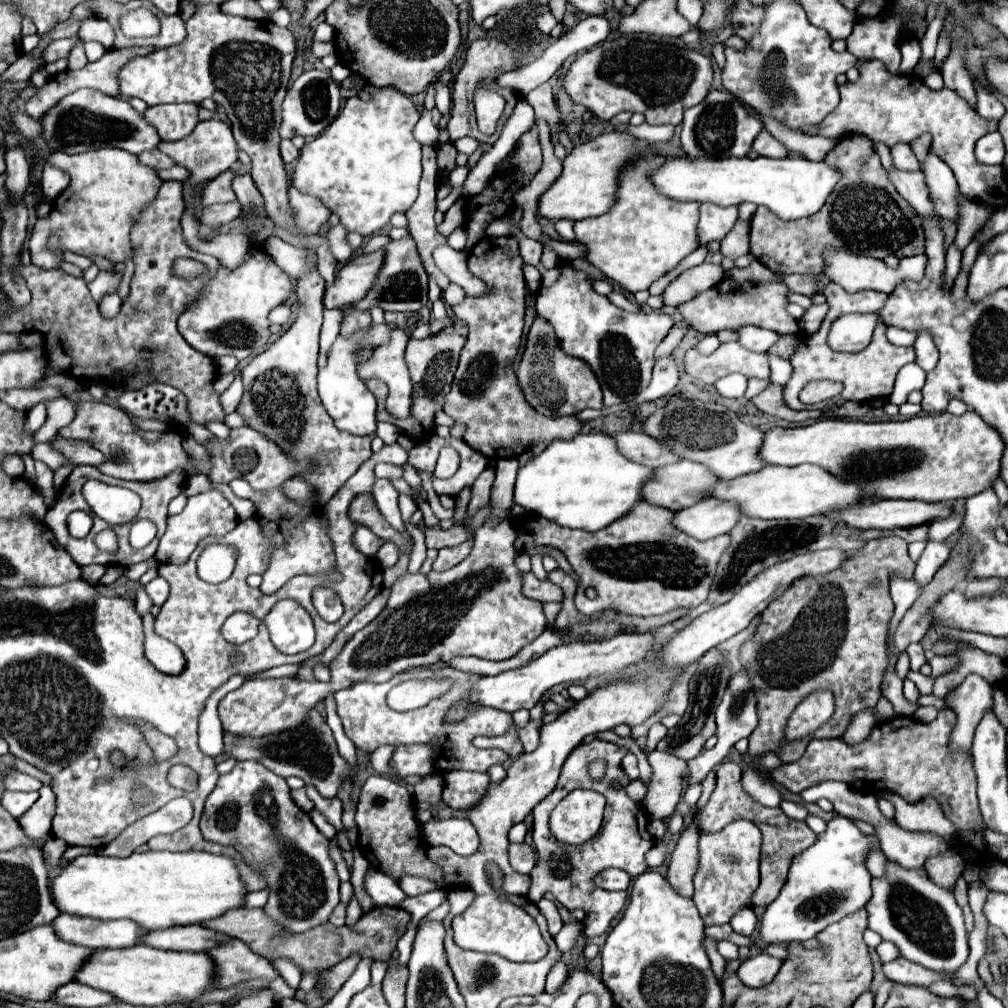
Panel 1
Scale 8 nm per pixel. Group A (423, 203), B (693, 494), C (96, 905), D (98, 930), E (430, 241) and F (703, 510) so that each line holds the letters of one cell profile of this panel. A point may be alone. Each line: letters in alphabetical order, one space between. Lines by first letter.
A E
B
C
D
F

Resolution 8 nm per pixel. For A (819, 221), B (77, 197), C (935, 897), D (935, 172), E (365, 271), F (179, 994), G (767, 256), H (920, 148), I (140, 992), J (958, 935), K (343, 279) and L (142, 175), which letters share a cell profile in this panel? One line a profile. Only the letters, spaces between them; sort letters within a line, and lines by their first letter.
A G
B L
C J
D
E K
F I
H

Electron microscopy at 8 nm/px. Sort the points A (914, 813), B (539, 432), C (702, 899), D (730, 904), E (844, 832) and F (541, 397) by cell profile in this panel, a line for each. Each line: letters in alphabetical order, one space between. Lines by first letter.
A
B
C D
E
F

